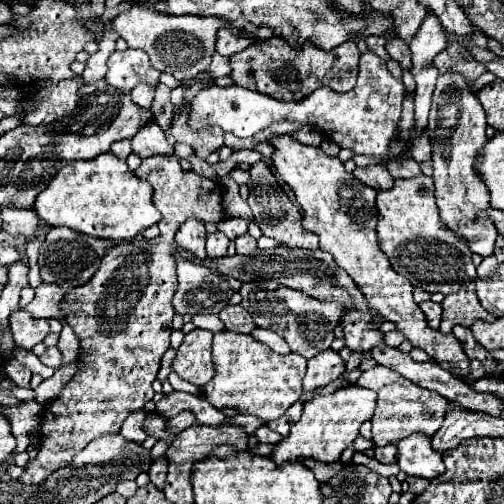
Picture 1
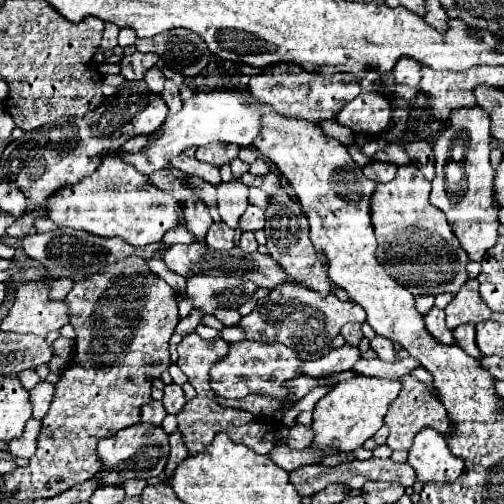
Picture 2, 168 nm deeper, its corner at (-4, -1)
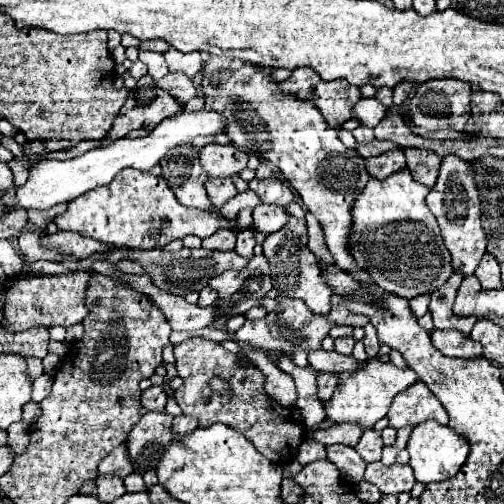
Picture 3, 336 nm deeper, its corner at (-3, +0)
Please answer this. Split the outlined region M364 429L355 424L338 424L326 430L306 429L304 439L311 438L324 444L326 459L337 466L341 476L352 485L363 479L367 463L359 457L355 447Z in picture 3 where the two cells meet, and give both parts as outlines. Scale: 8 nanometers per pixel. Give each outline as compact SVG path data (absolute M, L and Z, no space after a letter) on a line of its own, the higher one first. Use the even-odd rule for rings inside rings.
M338 424L331 426L331 428L329 427L326 430L306 429L304 439L311 438L325 446L339 443L354 447L361 439L363 431L364 429L361 428L361 426L355 424Z
M333 444L326 446L326 459L337 466L341 476L352 485L363 479L367 463L359 457L355 447L346 444Z

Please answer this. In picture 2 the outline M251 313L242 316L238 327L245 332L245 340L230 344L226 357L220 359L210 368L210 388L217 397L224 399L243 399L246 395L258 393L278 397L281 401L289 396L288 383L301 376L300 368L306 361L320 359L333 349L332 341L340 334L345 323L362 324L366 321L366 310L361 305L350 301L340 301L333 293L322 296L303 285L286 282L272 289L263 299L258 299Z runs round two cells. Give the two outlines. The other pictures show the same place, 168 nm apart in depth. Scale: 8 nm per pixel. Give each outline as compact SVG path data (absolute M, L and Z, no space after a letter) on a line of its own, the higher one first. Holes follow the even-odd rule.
M286 282L272 289L263 299L258 299L251 313L242 316L238 327L245 332L245 340L260 343L282 343L293 348L302 360L314 361L333 349L332 341L340 334L345 323L362 324L366 310L350 301L340 301L333 293L322 296L303 285Z
M238 341L230 344L226 357L210 368L210 388L217 397L224 399L243 399L246 395L258 393L285 401L289 396L288 383L301 376L300 368L305 362L293 348L282 343Z

